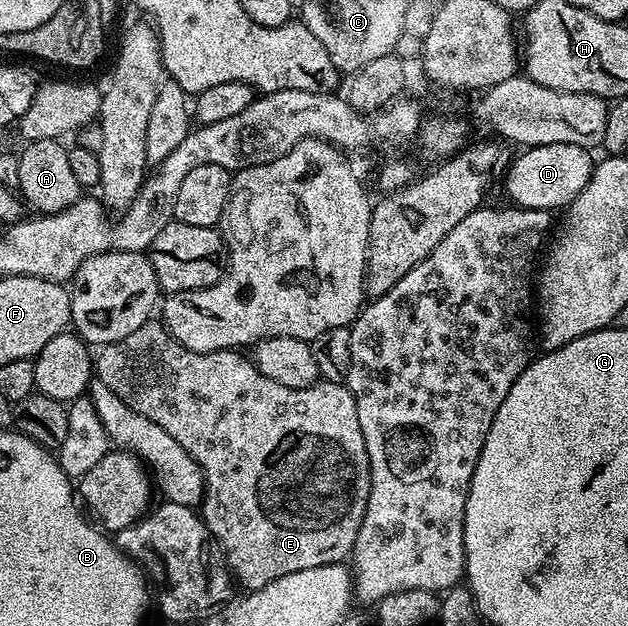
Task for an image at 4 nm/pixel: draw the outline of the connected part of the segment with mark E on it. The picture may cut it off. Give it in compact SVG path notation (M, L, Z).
M148 320L137 328L137 332L129 332L125 340L117 340L113 344L102 347L94 355L93 370L98 381L109 384L113 392L133 412L141 412L141 416L149 416L153 424L161 424L193 460L203 470L205 493L201 503L201 517L212 539L223 549L222 557L225 565L233 575L234 581L240 582L244 591L259 590L265 584L277 580L281 576L289 576L289 572L302 572L305 568L318 566L333 566L342 563L350 555L353 544L357 540L357 532L363 523L363 517L369 504L371 491L371 465L365 448L365 436L361 436L361 424L357 420L357 404L353 400L350 390L342 382L328 382L320 380L314 386L294 390L285 388L285 384L277 384L277 380L269 380L255 367L254 361L247 358L246 353L234 350L218 350L212 354L193 352L185 348L178 340L167 331L167 327L159 320Z

